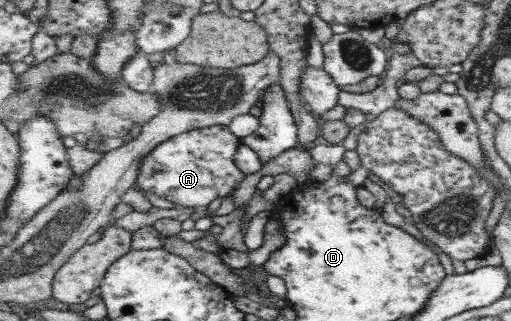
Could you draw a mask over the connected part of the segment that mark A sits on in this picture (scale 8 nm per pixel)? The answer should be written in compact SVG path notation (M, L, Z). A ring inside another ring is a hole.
M228 126L196 129L171 138L156 147L143 160L138 172L138 187L146 193L154 193L183 207L202 208L210 205L214 199L230 196L232 191L246 174L236 163L236 151L243 139L231 133Z

